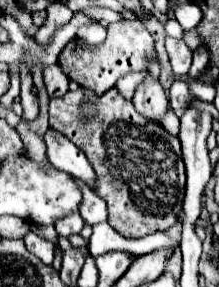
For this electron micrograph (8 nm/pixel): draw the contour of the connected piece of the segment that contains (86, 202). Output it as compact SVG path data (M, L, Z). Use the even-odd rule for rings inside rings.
M73 177L73 181L77 183L77 187L81 189L83 193L83 201L79 205L79 213L81 217L89 223L89 225L95 225L95 223L101 223L107 219L107 207L105 207L105 201L101 197L97 197L85 183L81 183L79 179Z

